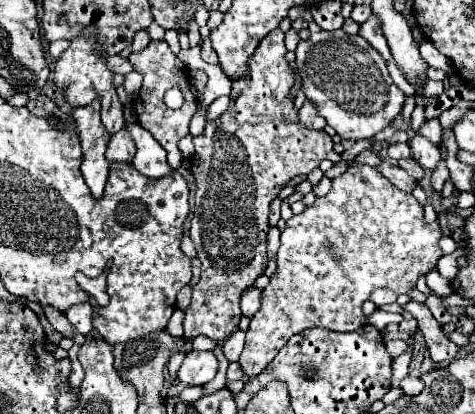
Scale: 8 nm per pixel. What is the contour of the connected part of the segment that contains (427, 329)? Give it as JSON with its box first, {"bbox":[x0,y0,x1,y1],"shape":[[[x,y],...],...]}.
{"bbox":[405,300,459,364],"shape":[[[411,300],[407,306],[405,306],[407,312],[411,312],[419,324],[419,330],[427,342],[427,348],[429,348],[429,354],[435,362],[439,364],[447,364],[451,362],[457,352],[459,352],[459,346],[455,346],[449,338],[445,338],[443,330],[441,330],[441,324],[433,318],[433,314],[429,312],[429,308],[425,304],[419,304],[415,300]]]}

